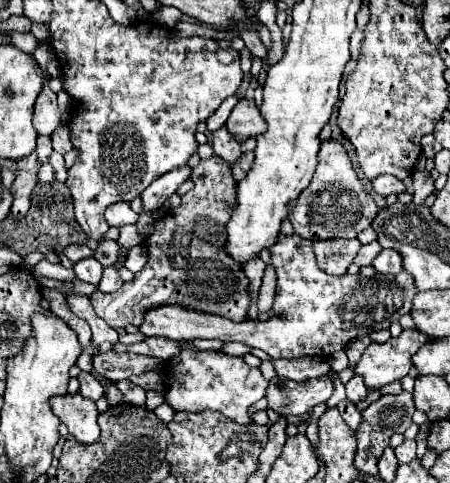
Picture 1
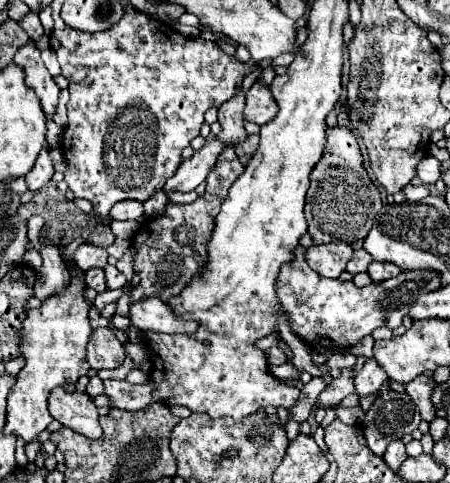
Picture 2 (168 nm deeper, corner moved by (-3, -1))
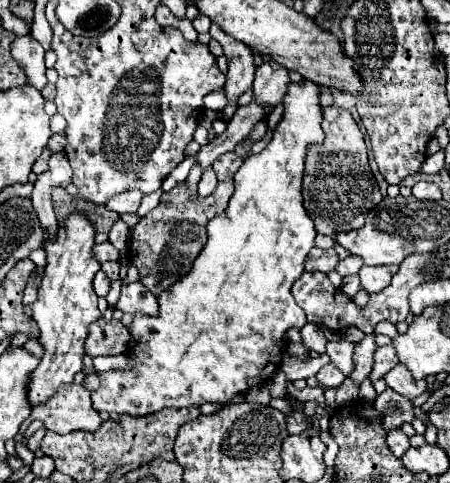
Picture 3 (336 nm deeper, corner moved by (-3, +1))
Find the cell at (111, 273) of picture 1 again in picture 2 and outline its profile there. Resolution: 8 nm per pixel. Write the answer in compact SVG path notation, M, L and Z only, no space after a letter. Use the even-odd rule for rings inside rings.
M107 264L107 268L105 268L105 280L107 280L107 288L111 288L111 290L121 288L121 286L125 286L125 282L127 282L127 278L125 278L115 266L109 266L109 264Z

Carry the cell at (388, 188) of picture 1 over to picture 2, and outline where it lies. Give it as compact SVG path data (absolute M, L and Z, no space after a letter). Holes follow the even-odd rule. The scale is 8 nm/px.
M407 184L407 186L403 188L403 192L405 192L405 198L407 198L409 202L417 202L417 200L423 200L425 196L429 196L427 186L423 186L423 184Z

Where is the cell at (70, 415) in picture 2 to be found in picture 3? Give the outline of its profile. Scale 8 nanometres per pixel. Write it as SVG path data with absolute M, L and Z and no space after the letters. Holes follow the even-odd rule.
M63 384L57 392L41 406L35 406L29 418L22 422L16 441L22 438L24 432L34 420L41 420L47 430L69 434L77 430L95 432L101 426L101 418L97 410L91 406L91 394L81 384Z

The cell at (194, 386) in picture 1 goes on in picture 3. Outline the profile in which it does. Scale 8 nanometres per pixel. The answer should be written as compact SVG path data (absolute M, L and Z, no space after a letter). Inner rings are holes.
M311 80L287 84L283 118L279 120L271 142L261 154L249 154L237 170L235 192L229 206L207 224L209 240L195 258L191 272L157 298L159 314L137 314L133 318L129 326L129 352L135 356L137 364L125 372L111 370L99 374L101 386L91 392L95 410L145 416L161 408L189 408L203 402L225 406L231 404L235 396L267 382L275 372L275 366L281 362L283 332L293 326L301 328L307 322L305 312L291 296L291 286L303 274L303 260L313 248L313 238L317 234L313 220L303 208L301 182L309 146L323 144L325 140L321 130L321 90L323 86Z

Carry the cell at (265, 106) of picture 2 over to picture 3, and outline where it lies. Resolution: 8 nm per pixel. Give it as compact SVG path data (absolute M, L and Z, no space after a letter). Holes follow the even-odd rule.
M271 60L259 64L253 82L253 100L261 102L267 110L275 108L285 96L287 82L289 82L287 68L283 68L281 64Z

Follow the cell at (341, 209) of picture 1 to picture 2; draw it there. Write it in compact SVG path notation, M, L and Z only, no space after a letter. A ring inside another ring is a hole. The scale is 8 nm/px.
M347 126L327 128L327 144L321 160L311 172L311 186L307 190L305 218L309 234L315 244L329 242L355 242L363 240L373 226L373 216L381 210L381 196L363 168L363 156L357 136Z

